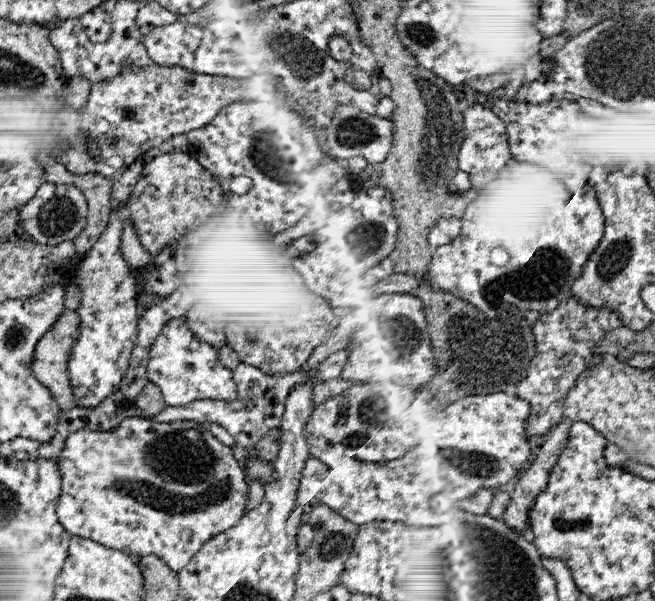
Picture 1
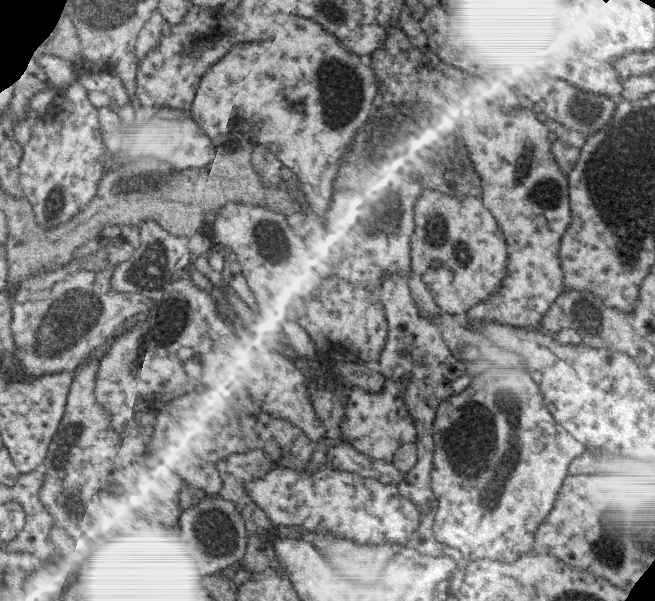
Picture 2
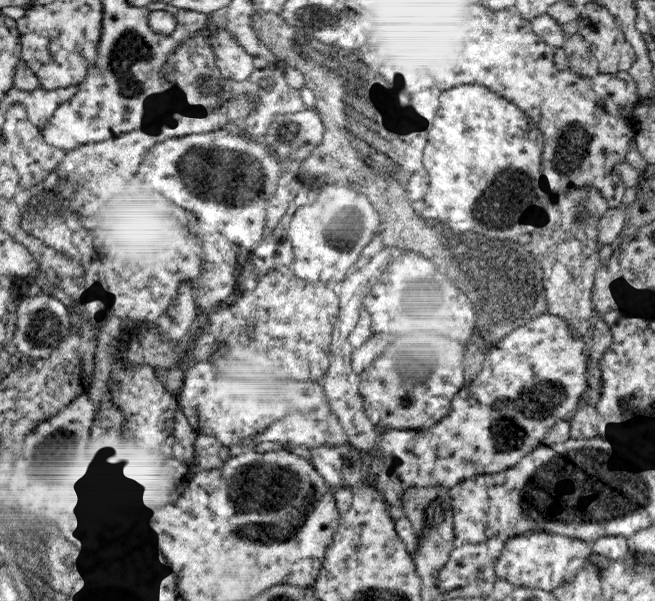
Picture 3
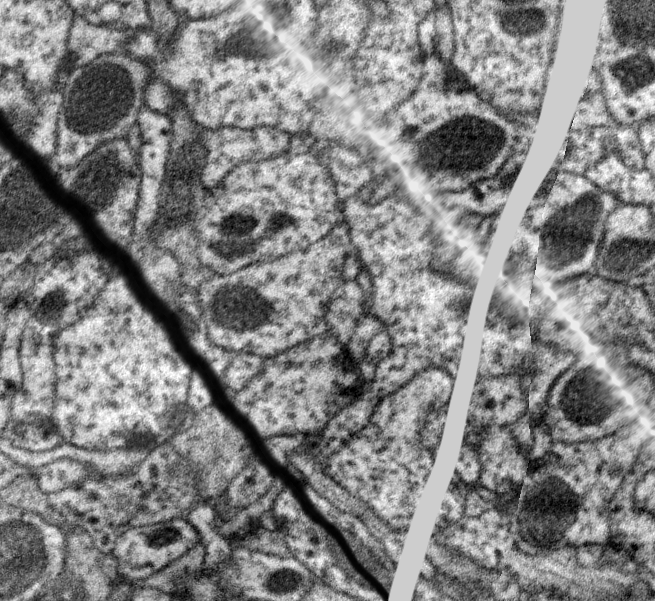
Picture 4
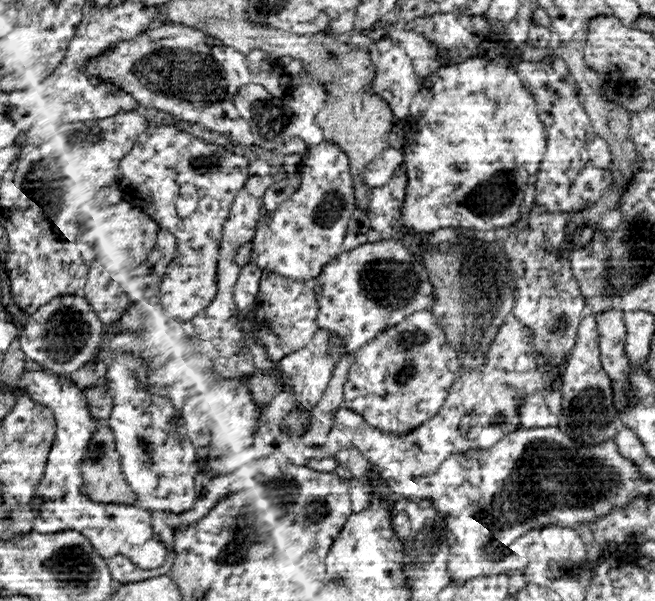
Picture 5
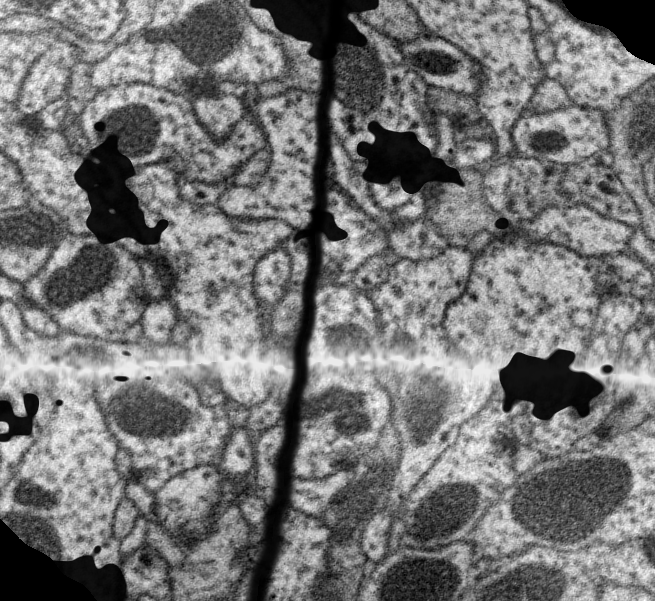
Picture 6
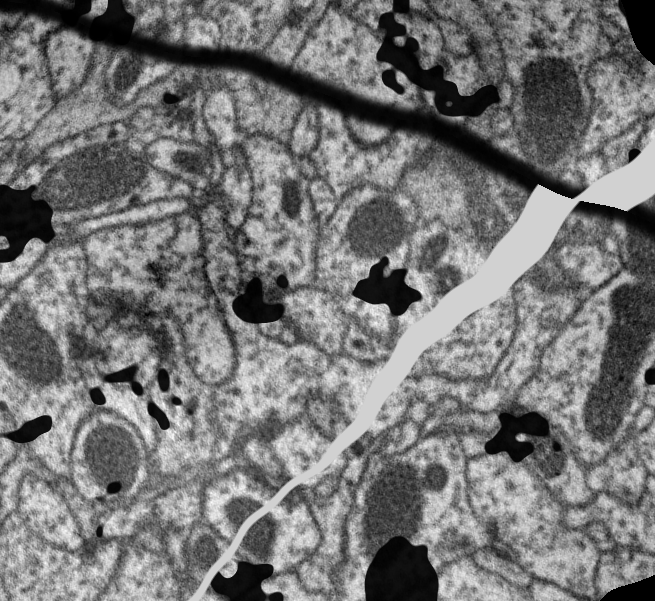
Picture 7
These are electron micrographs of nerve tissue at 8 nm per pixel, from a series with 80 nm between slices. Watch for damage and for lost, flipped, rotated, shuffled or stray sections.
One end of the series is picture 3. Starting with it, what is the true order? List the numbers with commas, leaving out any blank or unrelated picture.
3, 1, 2, 5, 7, 4, 6

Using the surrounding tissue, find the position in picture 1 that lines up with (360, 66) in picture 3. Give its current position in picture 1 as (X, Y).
(449, 104)

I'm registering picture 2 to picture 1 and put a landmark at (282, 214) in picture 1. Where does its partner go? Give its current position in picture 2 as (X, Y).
(223, 326)

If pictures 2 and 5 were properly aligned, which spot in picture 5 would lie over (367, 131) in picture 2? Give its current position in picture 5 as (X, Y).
(473, 236)

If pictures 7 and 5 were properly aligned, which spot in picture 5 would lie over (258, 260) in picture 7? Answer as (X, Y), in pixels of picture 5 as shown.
(272, 238)

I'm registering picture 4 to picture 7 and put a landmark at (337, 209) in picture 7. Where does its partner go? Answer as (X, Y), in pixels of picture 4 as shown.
(239, 350)

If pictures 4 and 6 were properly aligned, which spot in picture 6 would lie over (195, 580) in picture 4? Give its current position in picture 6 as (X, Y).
(532, 91)

